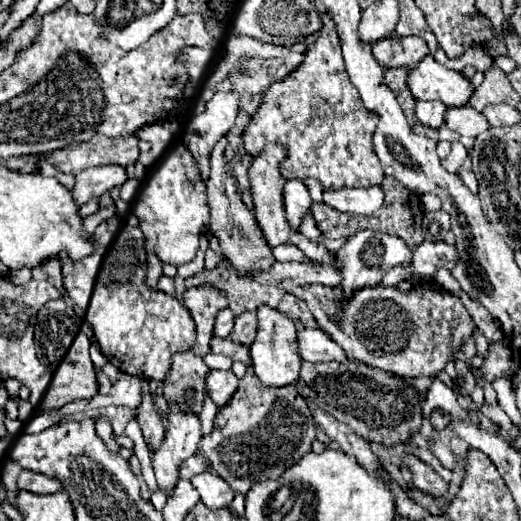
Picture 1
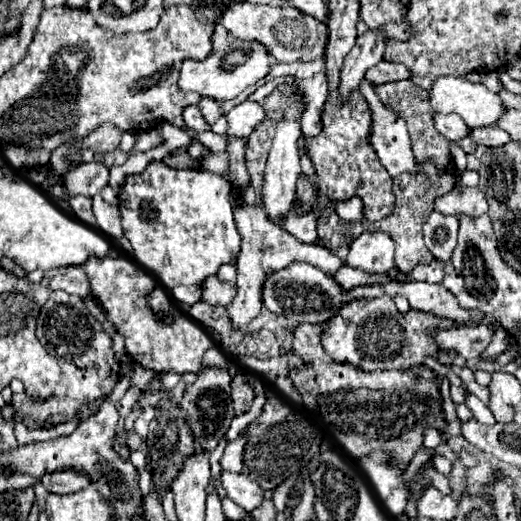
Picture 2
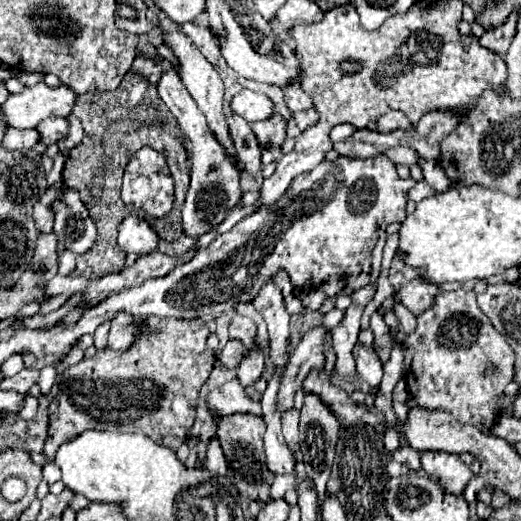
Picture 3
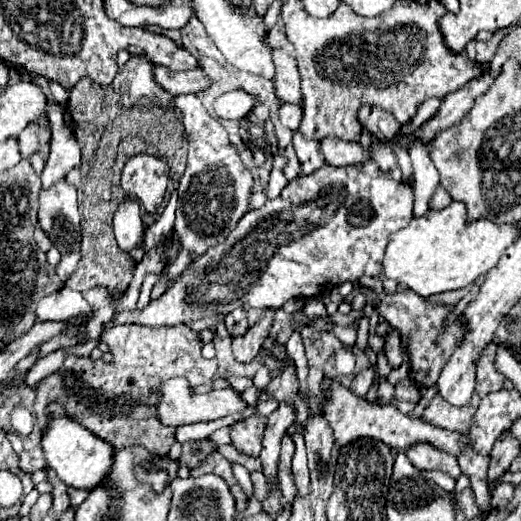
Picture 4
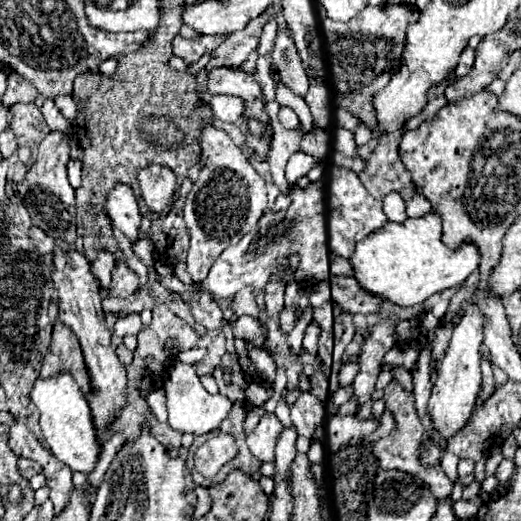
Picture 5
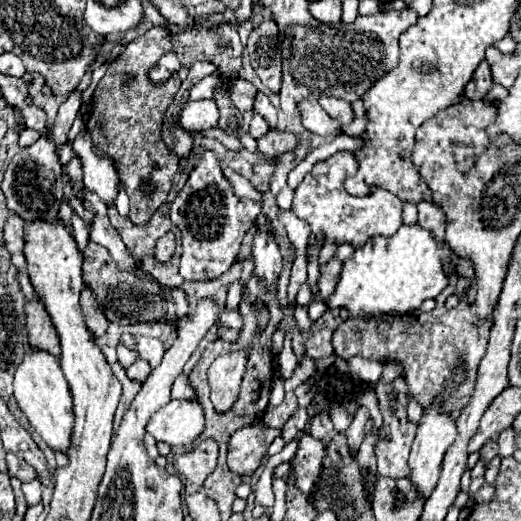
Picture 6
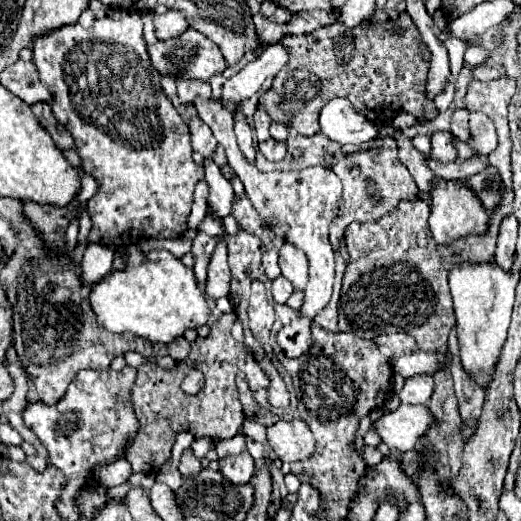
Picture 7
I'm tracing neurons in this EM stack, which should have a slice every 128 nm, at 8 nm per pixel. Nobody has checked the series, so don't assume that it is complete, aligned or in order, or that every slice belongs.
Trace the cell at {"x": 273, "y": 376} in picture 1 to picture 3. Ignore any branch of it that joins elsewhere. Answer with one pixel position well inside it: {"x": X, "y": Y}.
{"x": 231, "y": 398}

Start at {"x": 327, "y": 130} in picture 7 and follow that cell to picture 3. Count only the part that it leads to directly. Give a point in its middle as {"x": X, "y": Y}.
{"x": 255, "y": 107}

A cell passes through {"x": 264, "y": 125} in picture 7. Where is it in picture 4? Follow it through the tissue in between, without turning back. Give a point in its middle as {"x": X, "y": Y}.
{"x": 190, "y": 83}

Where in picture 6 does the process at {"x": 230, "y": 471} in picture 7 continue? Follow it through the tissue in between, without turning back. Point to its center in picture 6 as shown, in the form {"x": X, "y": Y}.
{"x": 308, "y": 461}

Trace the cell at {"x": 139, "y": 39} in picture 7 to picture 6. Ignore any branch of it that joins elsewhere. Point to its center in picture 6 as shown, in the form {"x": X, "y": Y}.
{"x": 473, "y": 11}

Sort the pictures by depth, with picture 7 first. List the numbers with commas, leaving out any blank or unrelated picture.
7, 6, 5, 4, 3, 2, 1

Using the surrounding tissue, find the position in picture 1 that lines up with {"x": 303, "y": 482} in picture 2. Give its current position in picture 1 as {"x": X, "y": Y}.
{"x": 283, "y": 495}

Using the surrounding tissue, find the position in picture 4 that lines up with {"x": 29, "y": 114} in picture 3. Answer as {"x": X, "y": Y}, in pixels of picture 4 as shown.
{"x": 23, "y": 115}

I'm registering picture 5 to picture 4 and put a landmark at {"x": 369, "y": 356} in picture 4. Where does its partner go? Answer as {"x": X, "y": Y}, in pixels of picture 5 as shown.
{"x": 362, "y": 359}

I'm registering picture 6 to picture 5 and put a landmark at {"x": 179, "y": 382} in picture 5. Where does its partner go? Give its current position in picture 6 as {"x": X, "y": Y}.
{"x": 165, "y": 390}

